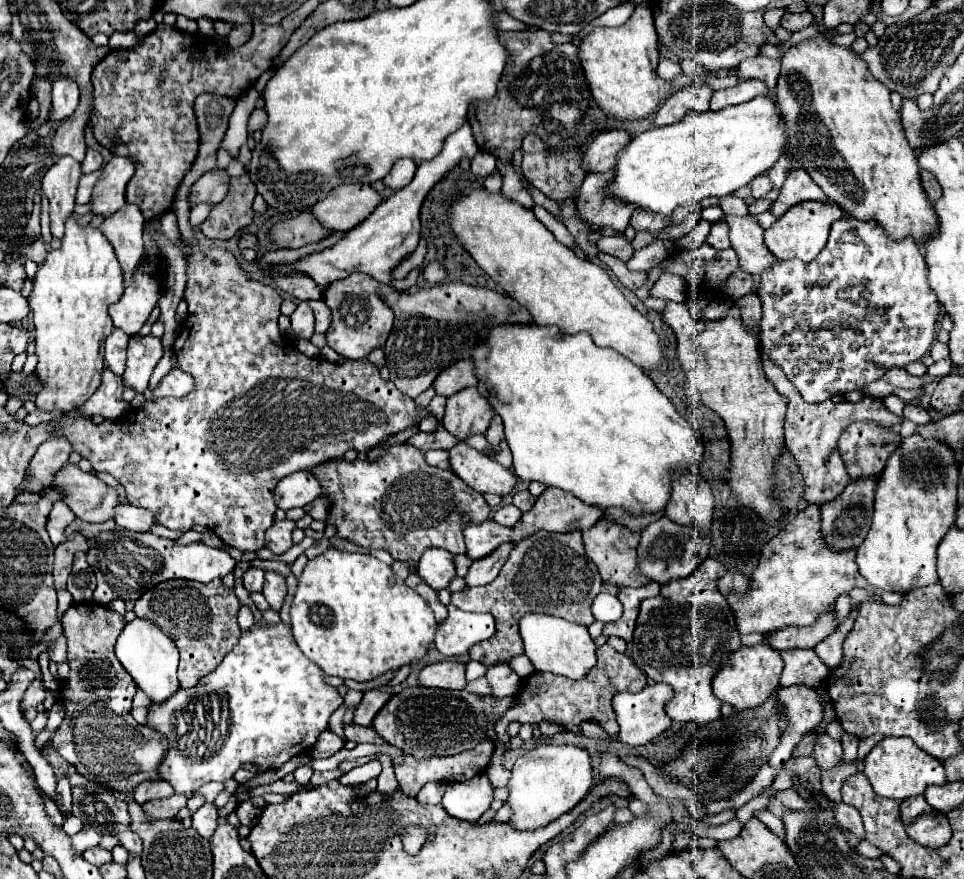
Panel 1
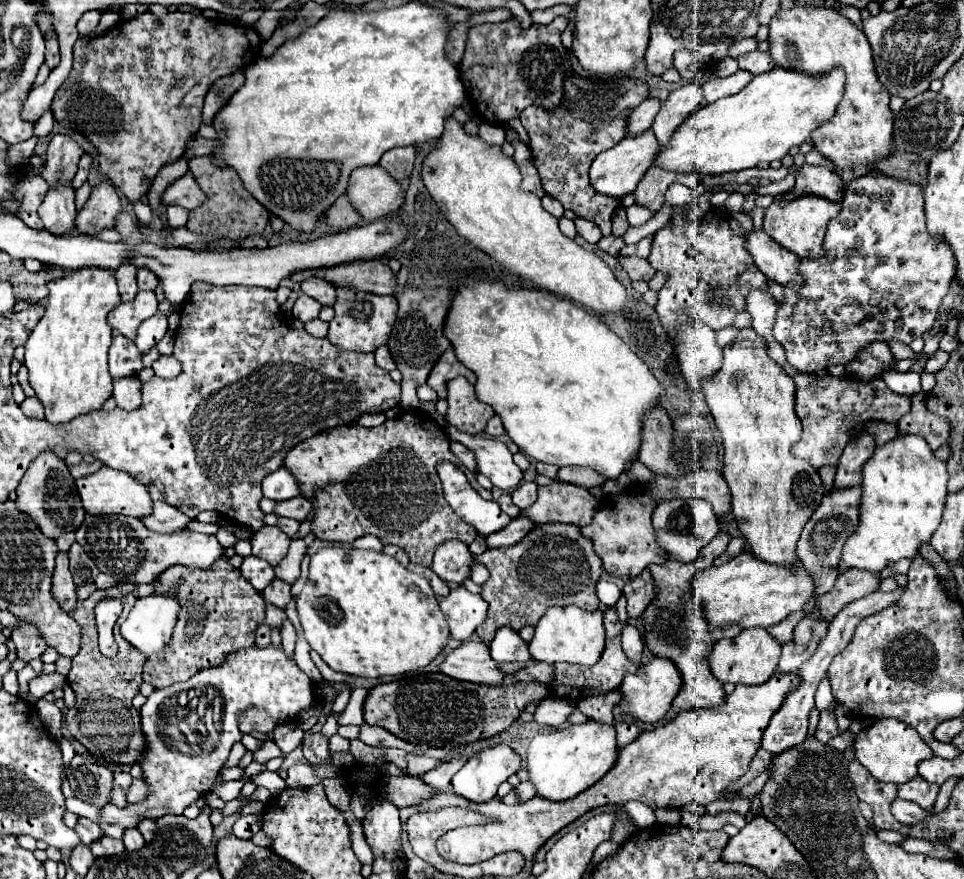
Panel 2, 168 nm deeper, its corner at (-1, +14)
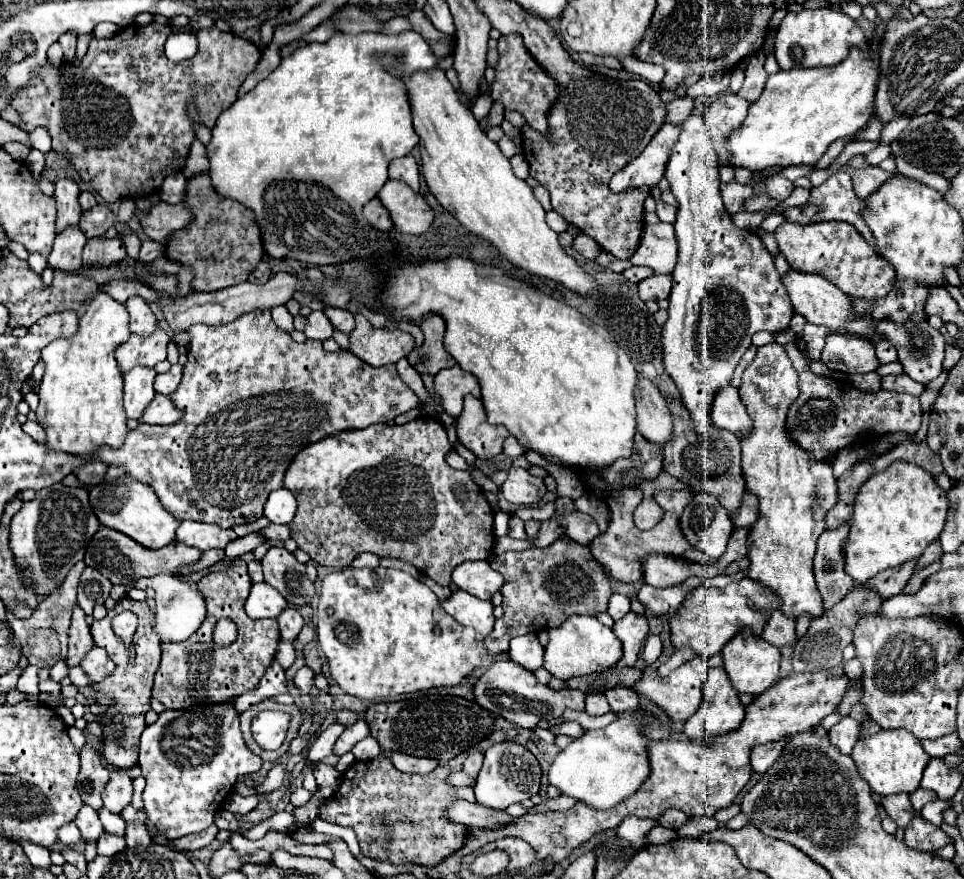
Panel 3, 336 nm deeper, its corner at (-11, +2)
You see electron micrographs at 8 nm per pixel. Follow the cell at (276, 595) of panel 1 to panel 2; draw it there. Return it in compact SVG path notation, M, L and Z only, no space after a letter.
M273 579L273 583L263 591L263 599L279 609L285 609L291 601L291 585L281 579Z

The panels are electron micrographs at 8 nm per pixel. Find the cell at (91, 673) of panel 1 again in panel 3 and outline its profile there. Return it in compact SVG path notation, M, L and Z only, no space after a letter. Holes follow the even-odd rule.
M123 597L121 601L117 601L117 605L115 605L113 609L107 611L107 617L103 617L103 619L99 619L99 621L95 619L93 625L91 625L91 635L93 635L95 645L103 647L103 649L109 653L109 657L117 663L117 673L105 677L101 683L93 683L91 687L93 687L93 691L95 691L97 695L105 695L105 697L111 697L111 699L113 699L113 705L99 705L97 699L95 699L95 703L97 703L99 725L103 727L103 735L101 735L103 751L101 751L101 755L103 755L103 759L105 759L109 765L115 765L115 767L121 767L121 769L131 769L131 767L137 765L137 757L139 757L139 755L137 755L137 753L139 753L139 737L141 737L141 733L143 733L143 729L145 729L145 713L151 709L149 699L151 699L151 687L153 687L153 675L155 675L155 671L157 671L157 667L159 667L159 661L161 661L161 643L159 643L159 637L157 637L155 631L153 631L153 617L155 617L155 615L151 613L151 609L149 609L149 605L147 605L145 601L133 601L133 599L129 599L129 597ZM123 607L129 607L133 613L139 615L137 633L135 633L135 637L133 637L133 647L135 647L135 653L137 653L137 659L135 659L133 665L127 663L127 651L125 651L123 643L115 637L115 633L113 633L113 629L111 629L111 619L113 619L113 615L119 613Z

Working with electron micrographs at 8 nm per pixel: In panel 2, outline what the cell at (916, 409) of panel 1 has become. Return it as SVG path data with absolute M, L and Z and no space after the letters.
M885 371L881 375L881 379L887 383L887 387L895 393L901 395L915 395L921 391L921 383L919 383L919 373L915 371L907 371L907 373L897 373L897 371Z

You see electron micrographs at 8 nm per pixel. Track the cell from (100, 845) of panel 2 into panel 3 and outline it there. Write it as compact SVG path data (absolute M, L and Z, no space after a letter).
M103 833L97 841L97 853L99 855L105 855L105 857L113 857L121 851L125 851L127 843L123 837L117 837L117 835L111 835L111 833Z

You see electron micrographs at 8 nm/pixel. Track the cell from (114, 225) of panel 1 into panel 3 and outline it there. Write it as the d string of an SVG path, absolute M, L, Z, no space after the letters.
M131 295L125 303L129 315L131 315L131 331L137 335L149 335L155 325L157 325L157 317L153 315L149 303L139 297L139 295Z

